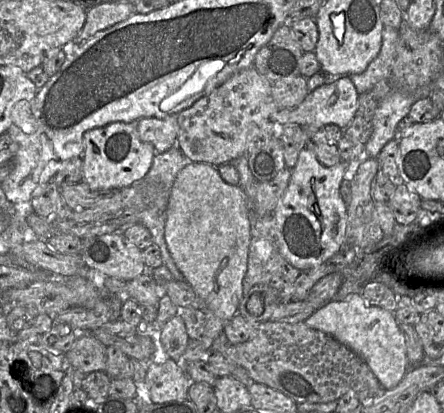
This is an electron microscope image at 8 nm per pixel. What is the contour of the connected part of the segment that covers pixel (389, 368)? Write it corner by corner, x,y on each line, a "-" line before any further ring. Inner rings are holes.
360,293
329,301
304,323
335,338
355,352
368,365
385,390
397,386
412,367
407,358
405,339
394,313
367,304

